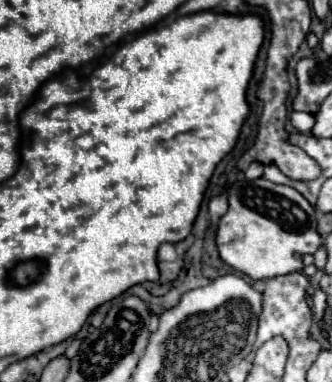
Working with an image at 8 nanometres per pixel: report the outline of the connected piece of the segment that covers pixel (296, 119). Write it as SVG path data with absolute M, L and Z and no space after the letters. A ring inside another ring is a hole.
M292 113L290 115L290 123L296 131L300 133L310 133L312 125L314 125L314 117L310 113Z

